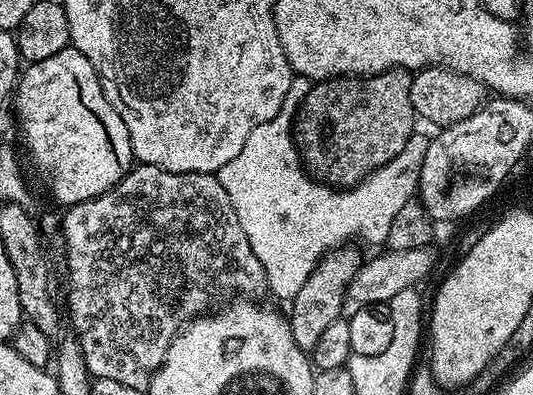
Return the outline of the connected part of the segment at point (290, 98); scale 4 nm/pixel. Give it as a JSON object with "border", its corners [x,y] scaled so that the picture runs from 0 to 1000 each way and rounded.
{"border":[[[553,192],[542,218],[542,238],[535,248],[535,258],[527,268],[527,278],[505,309],[497,309],[490,319],[482,319],[482,329],[475,329],[475,339],[467,339],[467,352],[460,357],[460,370],[452,370],[452,390],[445,390],[445,400],[437,400],[437,410],[422,410],[422,420],[407,441],[415,471],[422,471],[422,491],[430,491],[430,511],[437,511],[437,532],[445,532],[445,562],[452,562],[452,582],[460,582],[460,603],[467,603],[467,623],[475,623],[475,643],[482,643],[482,663],[490,663],[490,673],[497,684],[497,704],[507,747],[516,747],[520,757],[531,765],[542,765],[557,744],[557,734],[565,734],[565,724],[572,724],[572,714],[580,714],[580,694],[587,694],[587,684],[597,673],[598,661],[617,638],[627,638],[630,628],[642,628],[653,615],[657,597],[668,597],[674,608],[683,608],[689,618],[726,615],[726,572],[737,562],[737,552],[745,552],[752,522],[760,522],[760,511],[767,511],[786,484],[786,453],[790,451],[790,420],[797,410],[797,380],[805,380],[803,337],[794,329],[782,329],[767,349],[767,359],[760,359],[760,380],[752,380],[752,390],[745,390],[745,400],[737,400],[730,410],[722,410],[722,420],[715,420],[704,435],[694,435],[681,458],[666,466],[660,476],[632,476],[617,466],[604,463],[591,453],[582,435],[568,423],[568,403],[561,395],[561,380],[550,342],[550,306],[553,286],[559,284],[568,251],[580,238],[585,205],[574,203],[570,192]]]}

